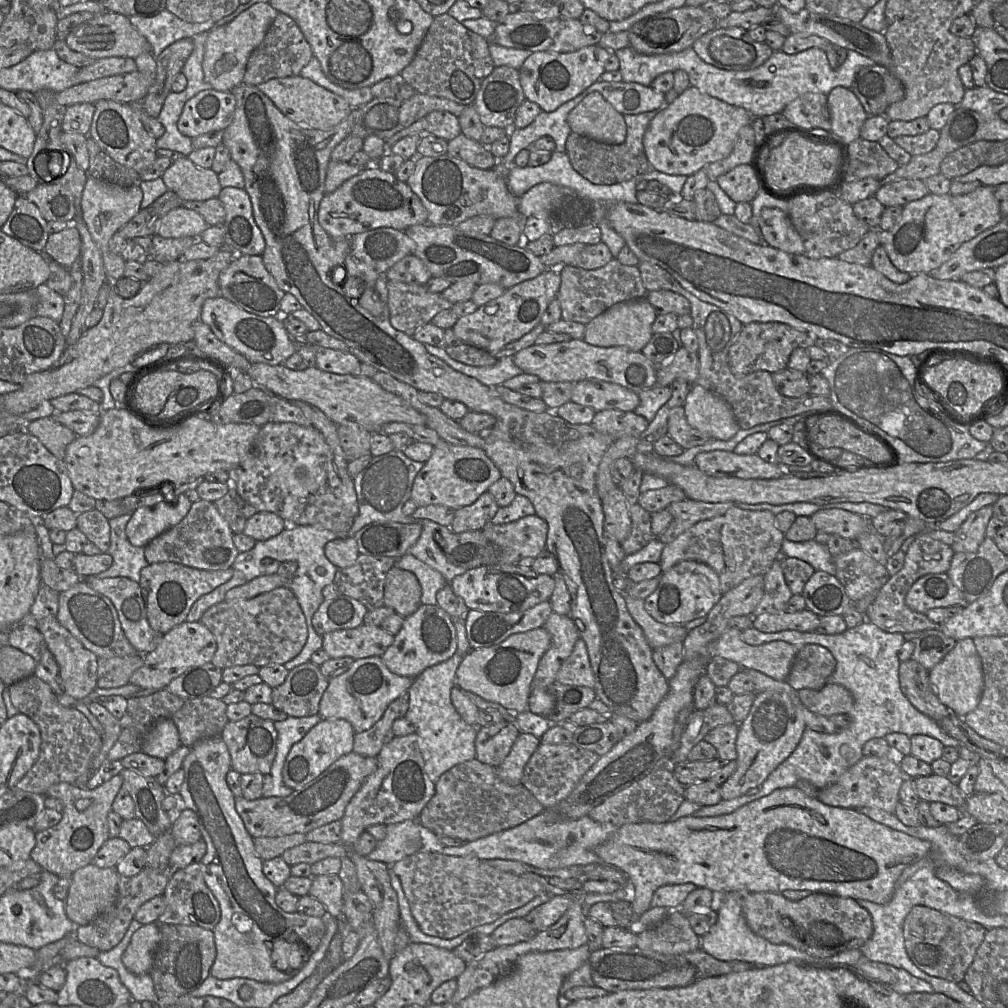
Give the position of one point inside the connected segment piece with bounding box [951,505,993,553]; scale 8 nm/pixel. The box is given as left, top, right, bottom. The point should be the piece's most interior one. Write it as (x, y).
(968, 537)

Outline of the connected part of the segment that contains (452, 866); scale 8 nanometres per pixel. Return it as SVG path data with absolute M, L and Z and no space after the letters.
M433 844L415 854L406 856L392 864L392 870L399 877L411 913L421 931L427 935L451 939L469 929L494 922L502 915L520 908L545 893L544 886L535 881L488 865L477 856L452 856L442 853L445 845Z

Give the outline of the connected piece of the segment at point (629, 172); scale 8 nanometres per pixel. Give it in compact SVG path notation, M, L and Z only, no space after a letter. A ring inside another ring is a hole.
M575 132L569 134L565 152L573 168L584 178L598 185L612 185L627 181L653 169L644 152L630 149L625 143L606 144Z

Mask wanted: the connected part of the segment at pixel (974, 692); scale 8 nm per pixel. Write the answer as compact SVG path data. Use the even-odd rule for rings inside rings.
M972 638L958 640L954 648L929 671L929 680L939 700L959 717L976 708L983 690L981 658Z

